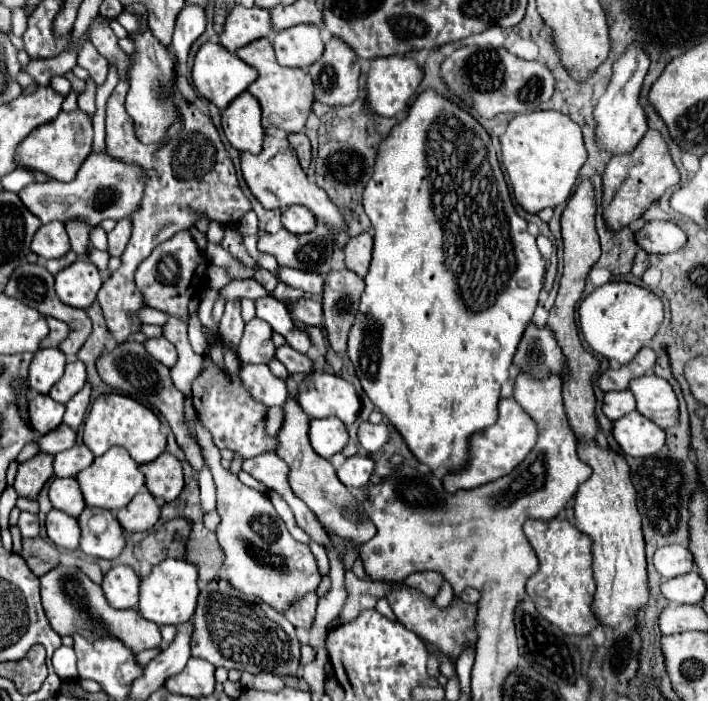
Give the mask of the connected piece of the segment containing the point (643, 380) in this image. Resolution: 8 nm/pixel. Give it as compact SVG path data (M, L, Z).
M651 373L633 379L633 383L629 383L629 389L637 399L637 411L643 417L651 419L663 429L671 427L677 421L677 397L669 381Z

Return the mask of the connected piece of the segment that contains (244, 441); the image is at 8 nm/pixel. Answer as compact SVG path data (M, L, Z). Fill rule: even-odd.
M211 345L205 355L205 367L201 375L193 383L193 405L203 421L203 425L213 433L215 445L219 449L227 447L249 459L263 451L273 451L277 447L277 439L269 439L263 431L263 419L267 407L253 401L249 393L243 389L239 379L239 361L237 355L225 345Z

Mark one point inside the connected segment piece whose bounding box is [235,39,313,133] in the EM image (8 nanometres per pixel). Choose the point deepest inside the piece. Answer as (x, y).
(286, 95)

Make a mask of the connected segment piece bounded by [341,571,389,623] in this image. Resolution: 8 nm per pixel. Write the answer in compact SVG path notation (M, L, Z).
M347 571L347 591L349 591L349 599L347 599L347 607L343 607L341 617L343 621L353 621L355 615L361 613L361 609L371 609L375 607L375 601L379 597L385 597L389 593L389 589L381 583L369 583L369 581L361 581L355 577L353 571Z

